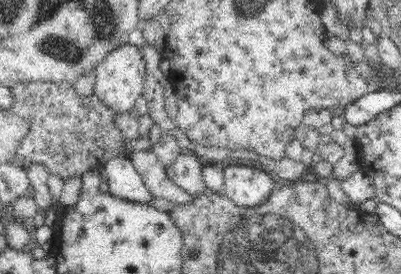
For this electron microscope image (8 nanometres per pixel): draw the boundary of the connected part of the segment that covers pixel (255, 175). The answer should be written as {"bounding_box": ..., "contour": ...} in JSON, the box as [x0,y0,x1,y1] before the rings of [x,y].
{"bounding_box":[224,166,280,207],"contour":[[[232,166],[224,171],[224,191],[240,207],[256,207],[270,199],[280,181],[264,168]]]}

